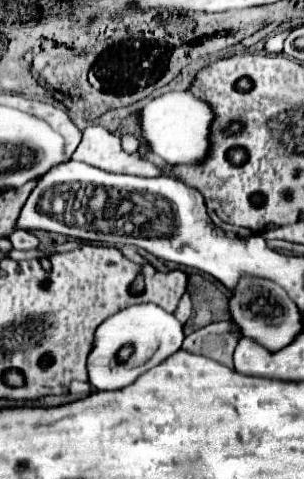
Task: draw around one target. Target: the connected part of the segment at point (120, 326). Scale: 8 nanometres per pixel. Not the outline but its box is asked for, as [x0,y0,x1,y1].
[86,303,184,390]

